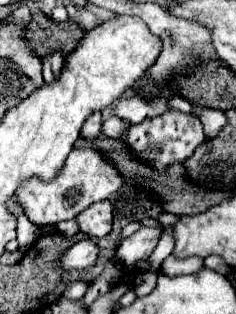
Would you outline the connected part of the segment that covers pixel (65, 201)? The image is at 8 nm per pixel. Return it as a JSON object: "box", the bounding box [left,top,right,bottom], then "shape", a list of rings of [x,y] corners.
{"box":[18,147,124,225],"shape":[[[88,147],[88,149],[74,149],[62,171],[48,183],[42,183],[38,179],[30,179],[18,189],[18,201],[26,213],[26,217],[34,225],[56,225],[60,221],[74,219],[80,211],[90,207],[96,201],[110,199],[124,183],[124,177],[116,169],[112,161],[106,159],[106,155],[100,149]]]}

